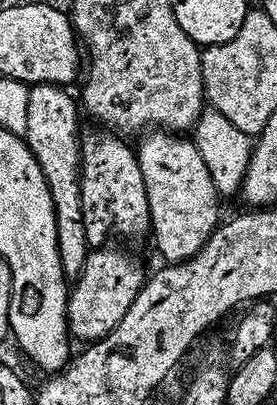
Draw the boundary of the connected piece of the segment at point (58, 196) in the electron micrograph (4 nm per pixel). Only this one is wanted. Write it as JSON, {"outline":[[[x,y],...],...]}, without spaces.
{"outline":[[[40,82],[29,89],[29,120],[27,121],[27,133],[25,141],[41,172],[47,181],[47,187],[51,193],[51,203],[54,205],[55,221],[58,228],[58,254],[61,256],[63,274],[69,280],[78,279],[84,268],[84,262],[90,253],[91,247],[87,243],[84,232],[83,210],[79,200],[79,176],[81,173],[81,133],[79,134],[79,118],[81,110],[73,99],[67,95],[68,91],[62,86],[53,86],[49,82]]]}

